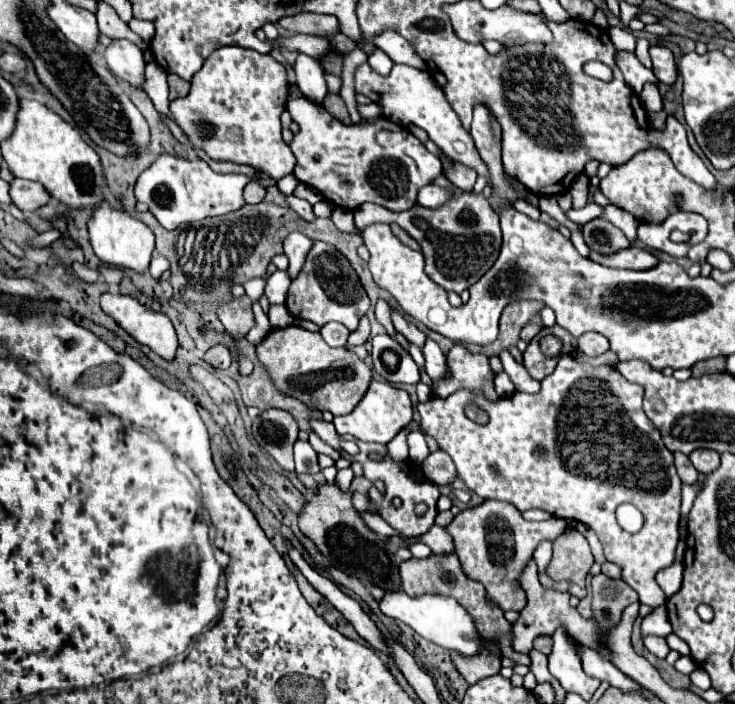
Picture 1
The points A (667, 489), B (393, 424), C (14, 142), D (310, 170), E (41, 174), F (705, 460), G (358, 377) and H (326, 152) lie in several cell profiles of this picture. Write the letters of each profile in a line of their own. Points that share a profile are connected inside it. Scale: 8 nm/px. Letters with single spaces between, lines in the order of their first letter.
A
B
C E
D H
F
G

